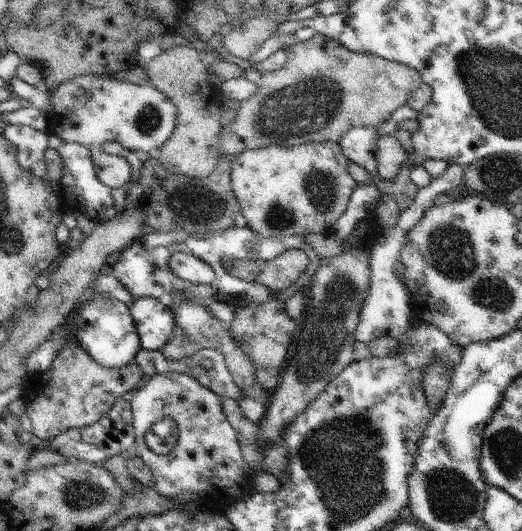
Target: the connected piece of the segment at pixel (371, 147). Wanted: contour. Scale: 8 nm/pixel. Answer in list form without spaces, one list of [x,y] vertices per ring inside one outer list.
[[[357,127],[352,128],[341,137],[343,154],[351,161],[362,166],[371,175],[378,172],[376,161],[376,142],[379,137],[376,135],[377,128]]]

